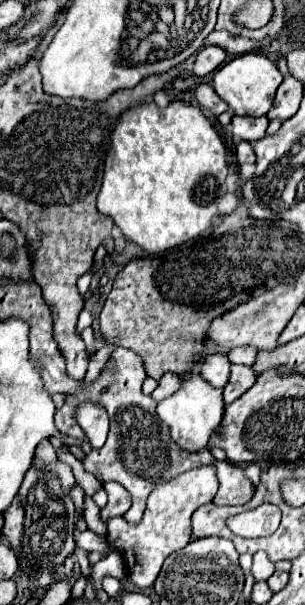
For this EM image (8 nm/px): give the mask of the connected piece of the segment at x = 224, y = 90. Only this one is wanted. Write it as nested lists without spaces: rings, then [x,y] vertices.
[[[244,53],[222,65],[212,79],[216,93],[234,109],[236,115],[242,117],[260,117],[266,115],[274,103],[274,95],[278,85],[282,83],[282,73],[278,71],[276,63],[272,63],[262,53]]]

